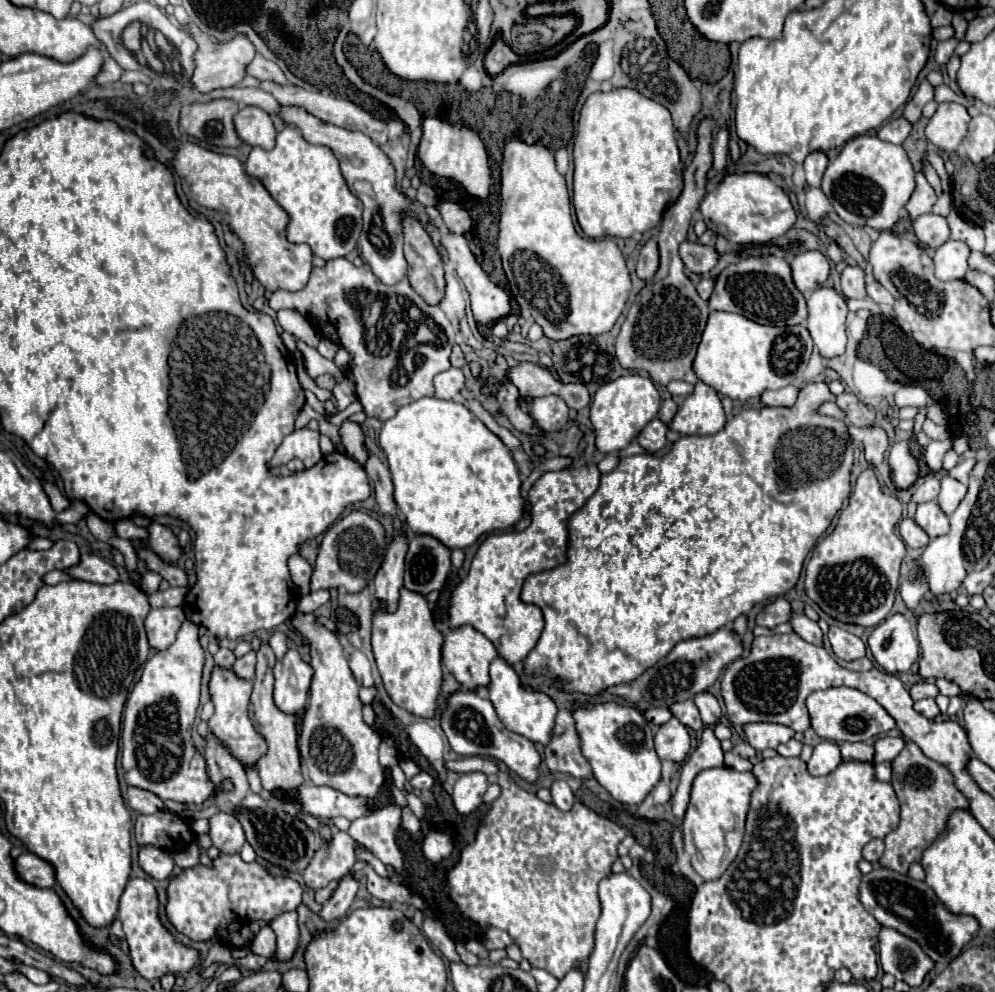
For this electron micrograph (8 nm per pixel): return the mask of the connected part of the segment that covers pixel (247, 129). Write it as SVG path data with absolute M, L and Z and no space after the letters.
M243 106L235 114L235 132L249 146L259 146L263 150L271 150L275 146L277 132L273 120L261 108Z

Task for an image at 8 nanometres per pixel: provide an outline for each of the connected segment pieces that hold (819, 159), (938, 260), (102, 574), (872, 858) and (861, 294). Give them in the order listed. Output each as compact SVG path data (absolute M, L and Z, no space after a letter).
M811 152L805 162L803 162L803 170L805 170L805 178L809 186L821 186L821 178L823 172L827 168L827 156L823 152Z
M949 240L941 248L935 250L935 276L939 280L965 280L967 274L967 258L969 246L959 240Z
M81 554L81 562L73 568L67 570L73 578L85 580L85 582L95 582L95 584L115 584L119 580L119 574L115 566L107 564L105 560L91 556L91 554Z
M871 840L869 844L863 846L863 858L875 864L883 854L883 840Z
M845 266L841 272L841 288L847 298L865 298L865 274L859 266Z

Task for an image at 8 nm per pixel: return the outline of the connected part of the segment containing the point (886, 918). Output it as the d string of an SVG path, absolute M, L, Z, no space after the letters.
M877 866L869 874L863 874L859 884L859 900L881 926L895 928L917 940L935 962L947 964L955 960L959 950L979 932L979 924L973 916L957 916L947 912L947 908L943 908L943 904L925 882L913 880L891 868Z

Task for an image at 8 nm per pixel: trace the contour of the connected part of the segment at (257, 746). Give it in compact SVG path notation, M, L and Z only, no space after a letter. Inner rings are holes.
M215 666L209 680L209 696L215 706L215 714L209 720L211 732L217 738L217 742L231 752L245 768L255 768L255 762L261 758L261 754L267 750L265 740L259 732L255 732L253 722L249 718L249 696L251 696L253 680L239 680L231 668L219 668Z

